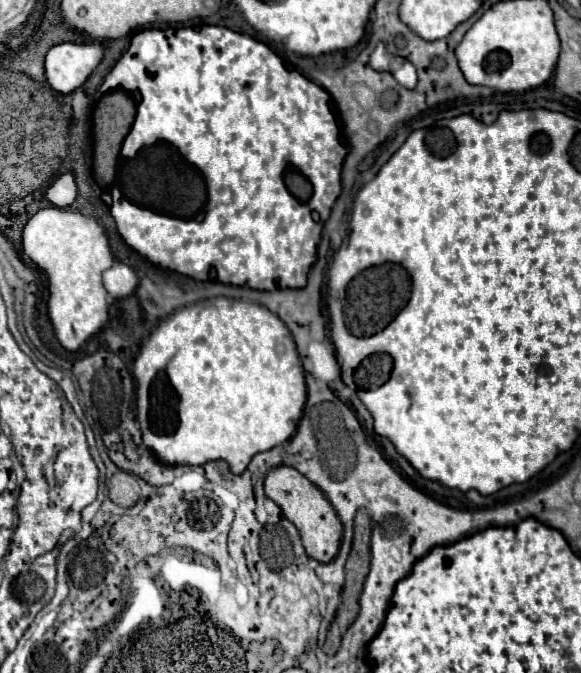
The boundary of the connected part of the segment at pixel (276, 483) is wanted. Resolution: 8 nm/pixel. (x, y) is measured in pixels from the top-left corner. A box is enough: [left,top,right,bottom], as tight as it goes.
[264,466,342,562]

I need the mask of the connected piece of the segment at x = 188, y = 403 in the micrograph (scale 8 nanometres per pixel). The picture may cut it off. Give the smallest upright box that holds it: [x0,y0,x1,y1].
[132,298,306,474]

